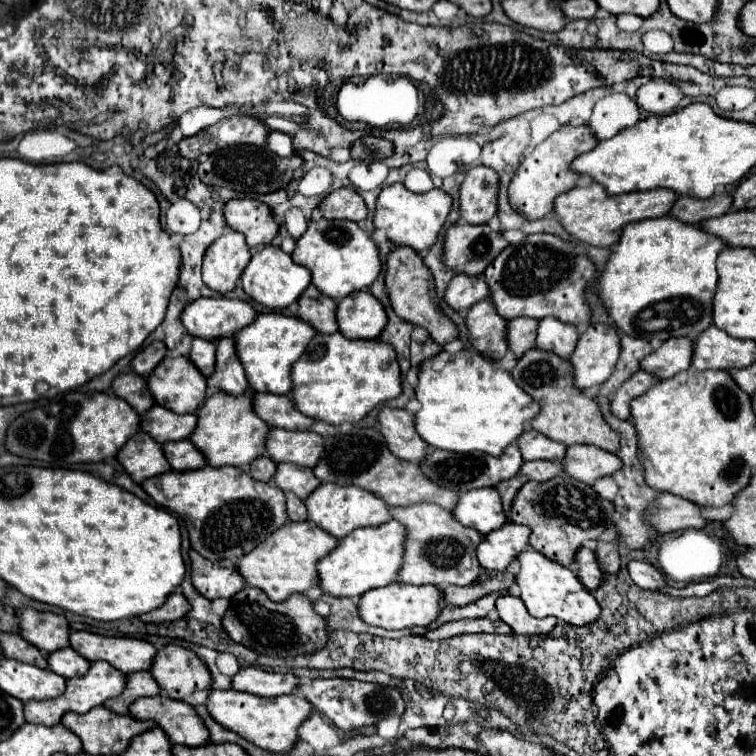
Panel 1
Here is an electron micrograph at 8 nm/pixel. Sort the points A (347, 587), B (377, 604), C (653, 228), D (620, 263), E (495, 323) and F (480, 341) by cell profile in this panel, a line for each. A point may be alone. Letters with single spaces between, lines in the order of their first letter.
A
B
C D
E F

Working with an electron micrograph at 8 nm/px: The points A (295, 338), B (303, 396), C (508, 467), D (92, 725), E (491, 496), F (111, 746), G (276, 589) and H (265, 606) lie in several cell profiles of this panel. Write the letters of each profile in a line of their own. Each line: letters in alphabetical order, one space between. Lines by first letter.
A
B
C
D F
E
G
H

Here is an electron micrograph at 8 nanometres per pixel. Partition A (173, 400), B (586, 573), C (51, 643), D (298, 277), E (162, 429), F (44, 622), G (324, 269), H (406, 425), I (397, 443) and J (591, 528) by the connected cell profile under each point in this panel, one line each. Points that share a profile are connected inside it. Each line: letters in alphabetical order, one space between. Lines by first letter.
A
B
C F
D
E
G
H I
J

